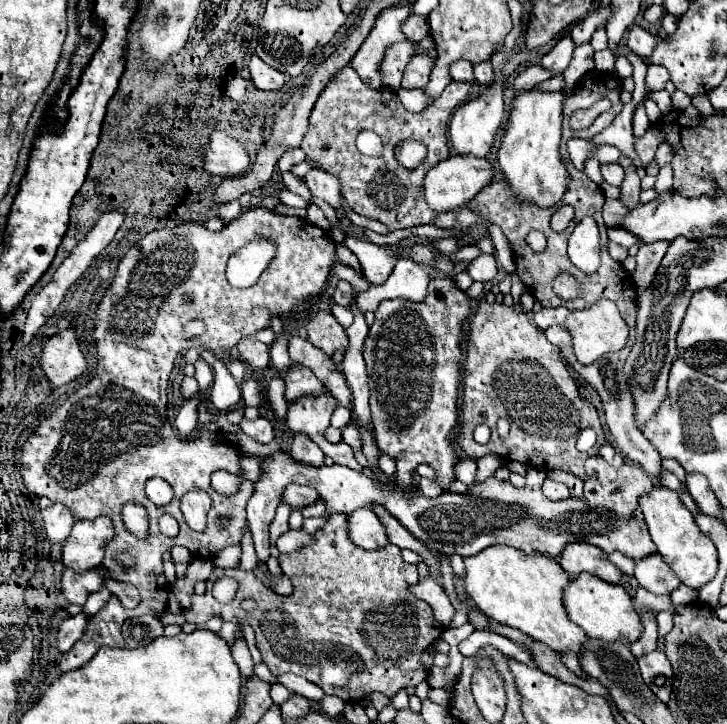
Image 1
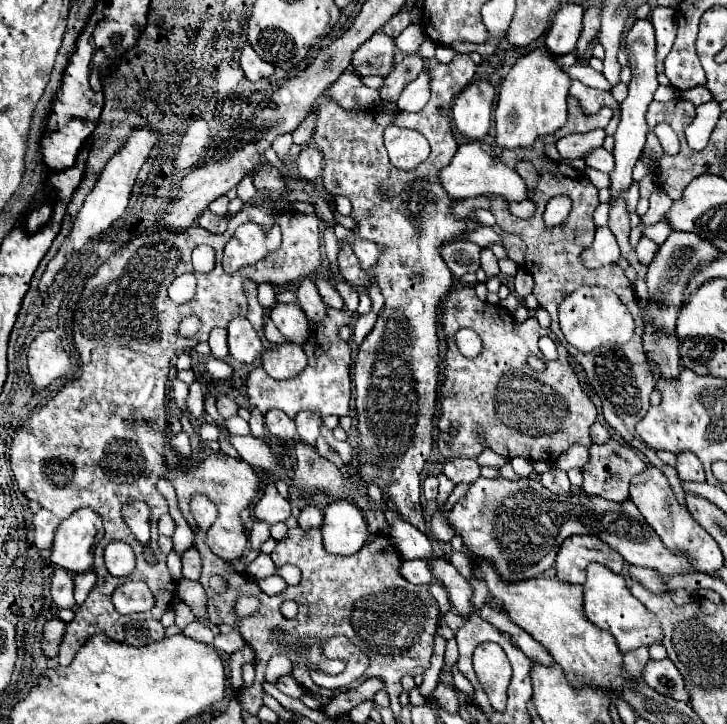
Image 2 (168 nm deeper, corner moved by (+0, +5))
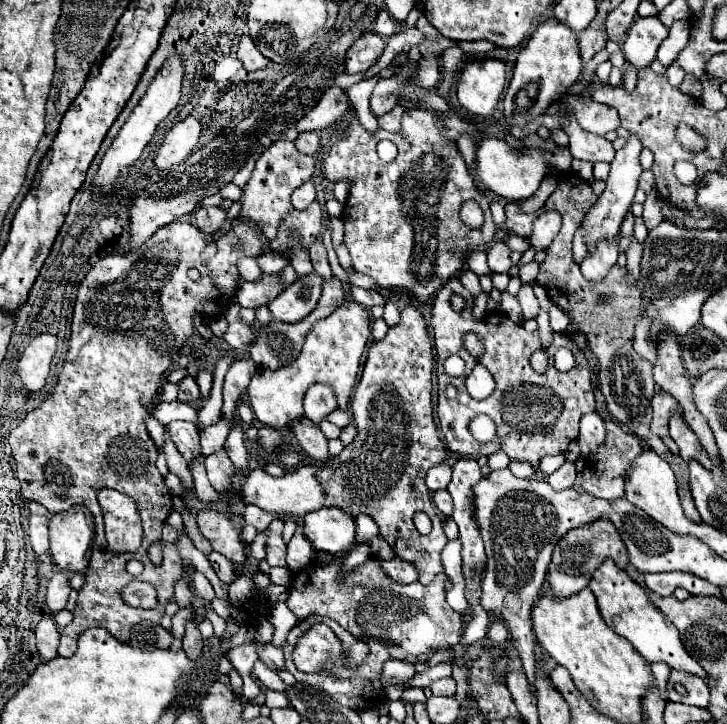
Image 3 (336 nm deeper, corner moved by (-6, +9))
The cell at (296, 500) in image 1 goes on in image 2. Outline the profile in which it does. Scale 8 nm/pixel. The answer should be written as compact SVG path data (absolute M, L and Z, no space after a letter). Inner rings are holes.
M297 441L295 459L297 459L297 467L295 467L293 483L299 489L305 489L305 491L323 489L335 499L347 499L359 507L369 505L367 493L361 489L355 489L347 479L343 479L341 471L329 459L321 457L313 445Z

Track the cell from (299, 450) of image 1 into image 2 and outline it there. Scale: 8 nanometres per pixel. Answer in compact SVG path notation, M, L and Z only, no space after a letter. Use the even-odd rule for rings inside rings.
M299 411L295 417L295 425L297 425L299 439L315 445L321 427L321 415L317 415L317 411Z

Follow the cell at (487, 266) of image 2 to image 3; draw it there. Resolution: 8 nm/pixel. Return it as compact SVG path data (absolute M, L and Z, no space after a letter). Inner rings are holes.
M503 241L493 243L487 249L487 261L489 261L489 269L493 273L507 273L511 269L511 259L509 259L509 249L505 247Z

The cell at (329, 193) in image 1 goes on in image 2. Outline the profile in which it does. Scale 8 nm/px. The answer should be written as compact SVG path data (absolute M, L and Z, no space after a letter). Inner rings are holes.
M303 145L301 153L297 155L297 167L299 173L307 179L317 179L321 175L321 153L313 145Z

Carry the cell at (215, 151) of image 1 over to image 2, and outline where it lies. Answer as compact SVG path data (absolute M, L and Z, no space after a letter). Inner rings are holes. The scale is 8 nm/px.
M195 119L183 133L179 145L173 151L173 169L189 169L203 157L209 143L209 125L203 119Z

